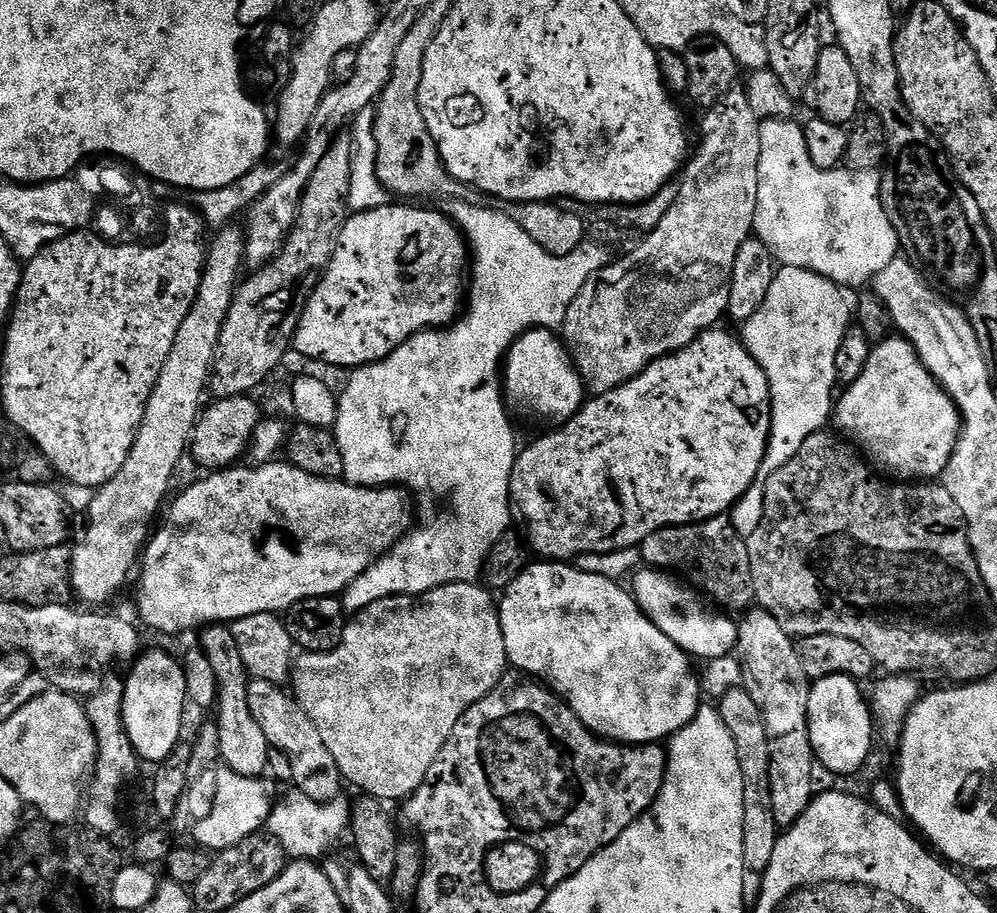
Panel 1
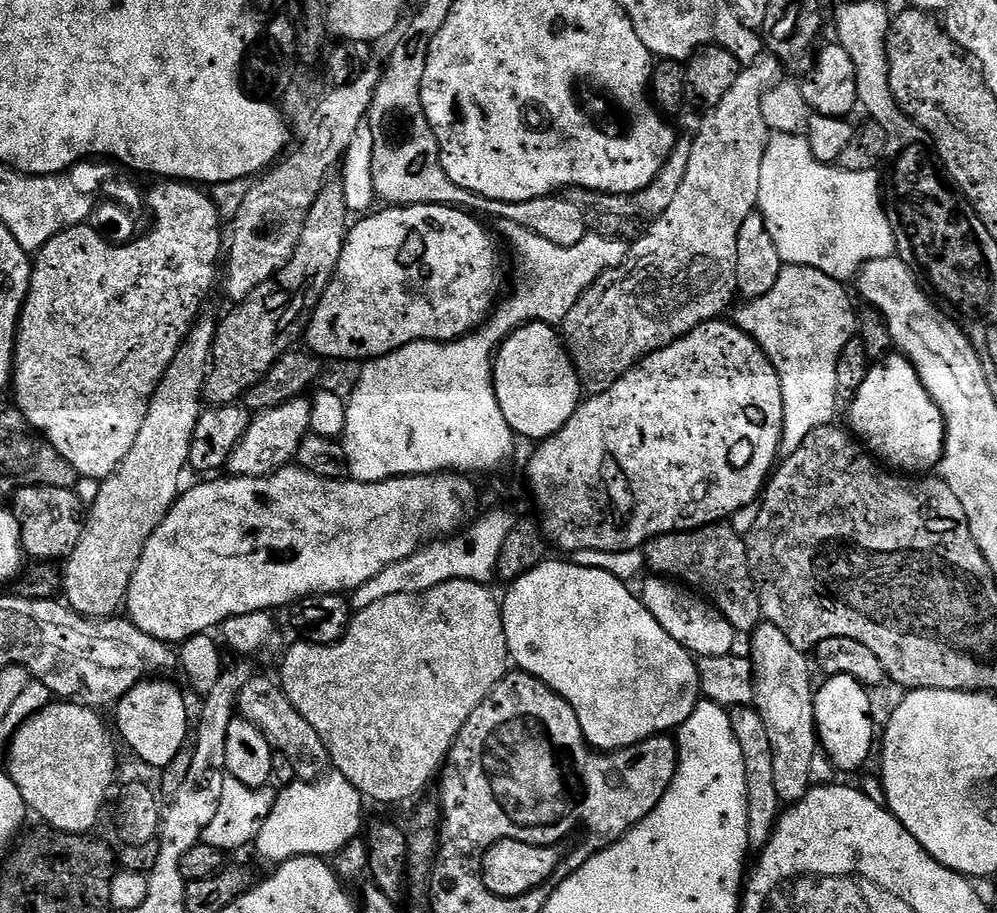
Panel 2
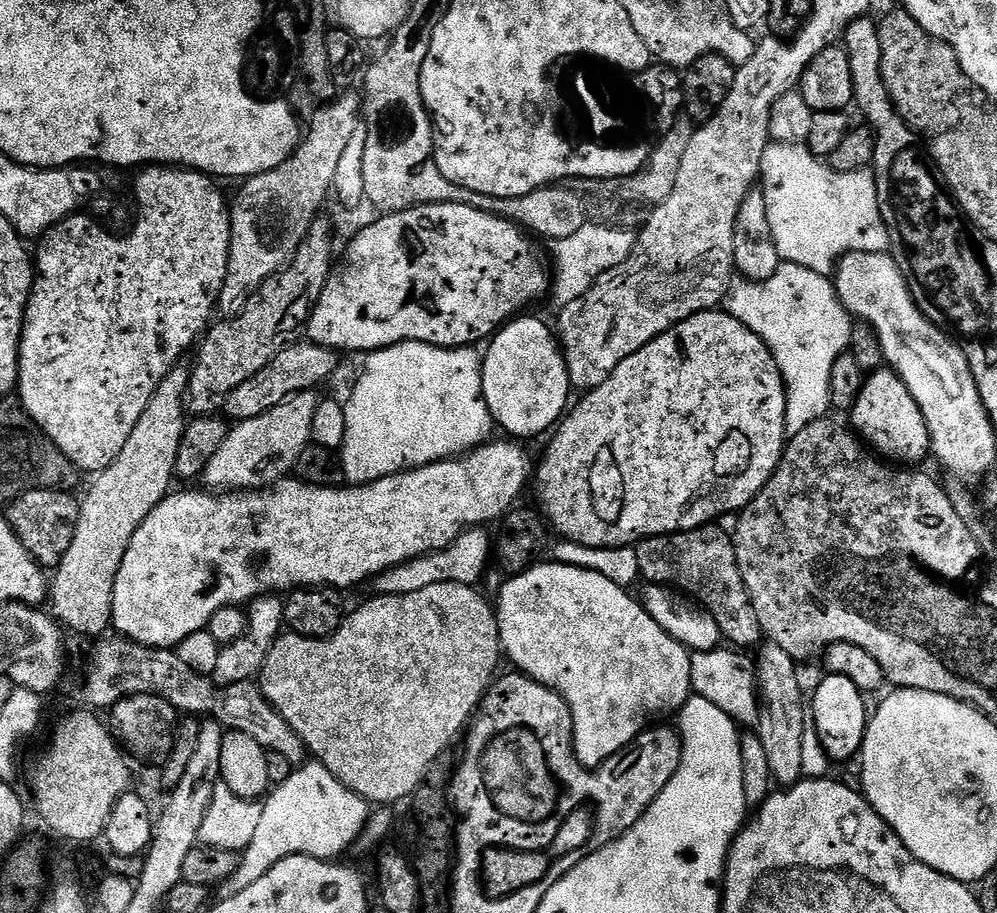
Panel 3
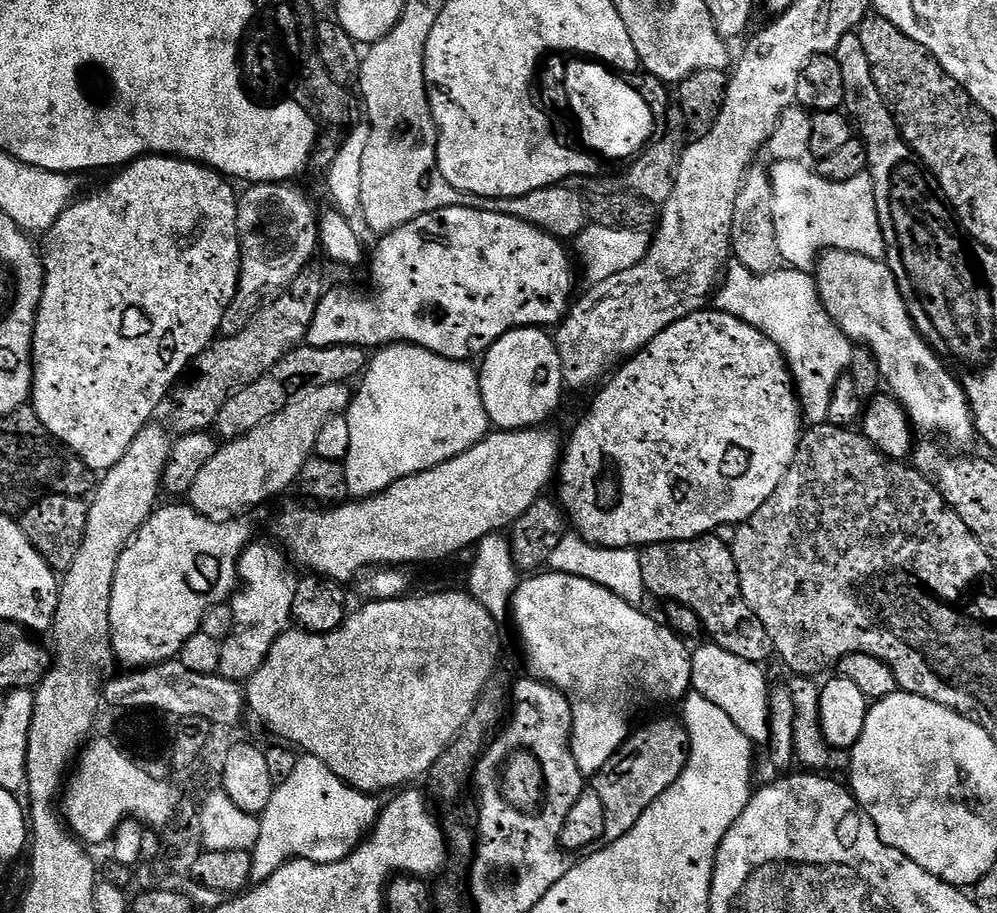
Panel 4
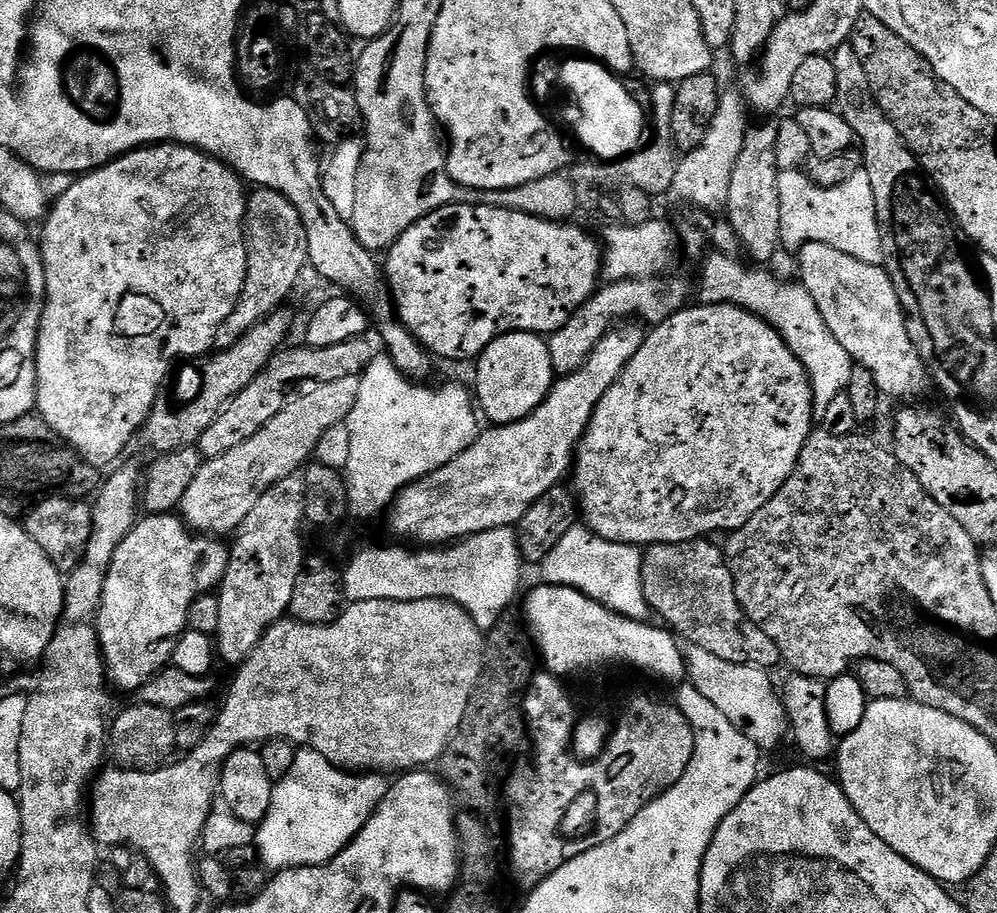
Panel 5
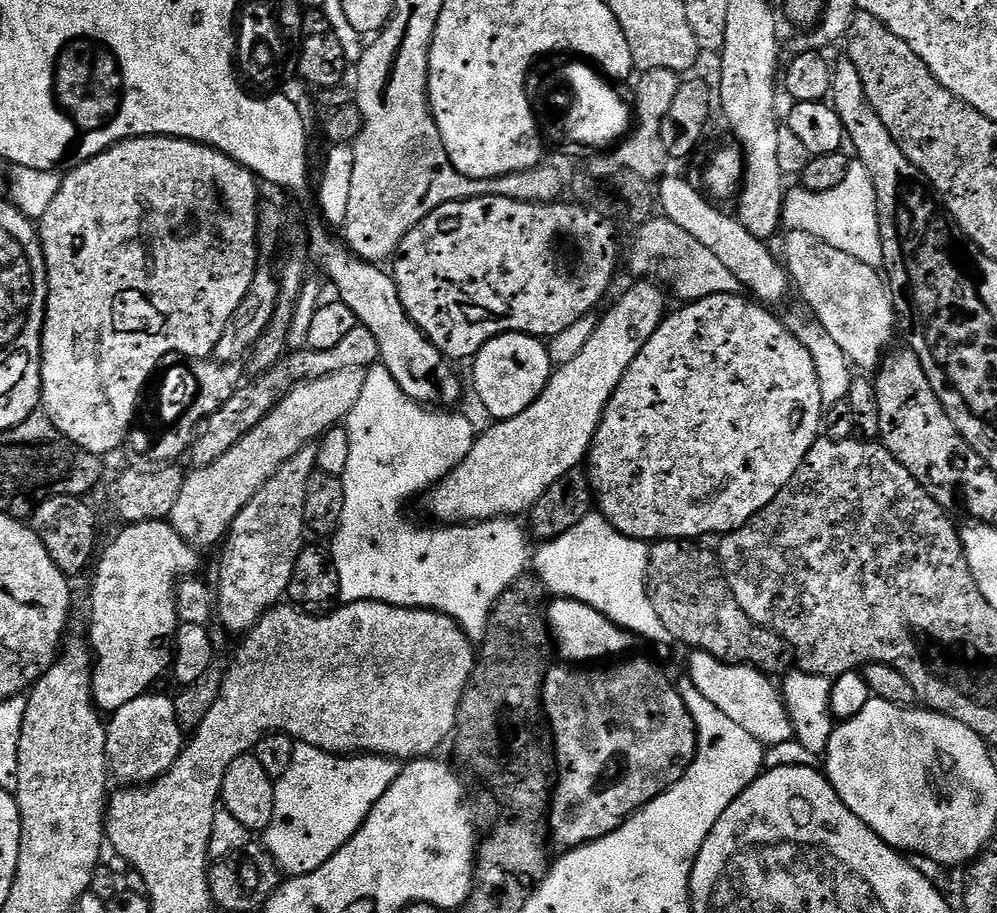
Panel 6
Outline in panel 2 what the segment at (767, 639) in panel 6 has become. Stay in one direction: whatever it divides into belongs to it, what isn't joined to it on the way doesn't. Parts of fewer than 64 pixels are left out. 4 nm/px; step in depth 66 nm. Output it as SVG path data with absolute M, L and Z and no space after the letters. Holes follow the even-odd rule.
M717 522L704 528L691 528L688 532L667 532L647 540L643 546L647 571L660 578L671 578L689 589L695 590L730 622L737 634L750 634L761 623L760 599L756 597L756 586L752 582L752 571L748 566L748 545L741 533L732 529L731 523Z

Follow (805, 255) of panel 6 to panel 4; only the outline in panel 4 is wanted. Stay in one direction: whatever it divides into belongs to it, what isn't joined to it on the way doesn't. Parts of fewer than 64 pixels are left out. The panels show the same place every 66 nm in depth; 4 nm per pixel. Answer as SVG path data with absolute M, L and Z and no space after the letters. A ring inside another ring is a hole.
M829 250L817 259L814 279L824 309L836 325L849 340L867 346L876 355L883 383L899 400L909 421L917 429L925 428L928 431L925 433L945 436L952 444L968 444L974 440L967 391L962 384L960 388L959 382L944 369L945 361L920 337L887 263L862 254Z

